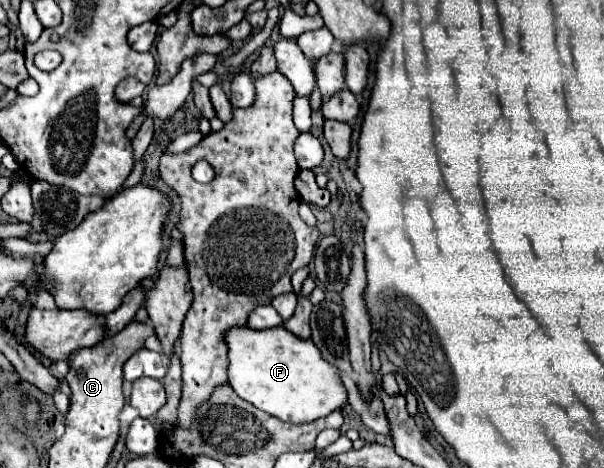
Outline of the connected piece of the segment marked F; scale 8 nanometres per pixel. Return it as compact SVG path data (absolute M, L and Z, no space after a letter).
M257 305L247 319L251 329L231 327L231 331L225 331L225 343L229 347L227 375L233 391L257 409L295 425L311 423L341 409L347 403L341 371L329 365L311 341L291 335L285 327L277 327L281 323L283 319L271 305Z

